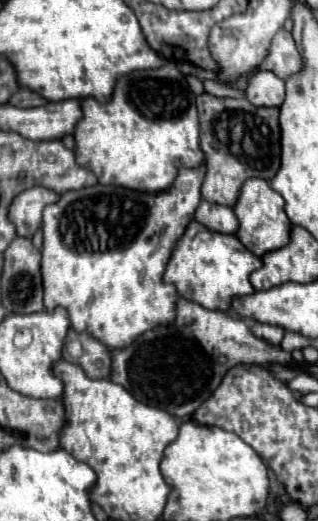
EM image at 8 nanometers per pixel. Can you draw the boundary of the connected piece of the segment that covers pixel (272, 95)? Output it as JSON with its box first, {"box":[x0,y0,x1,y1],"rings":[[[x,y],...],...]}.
{"box":[247,70,285,106],"rings":[[[259,70],[247,86],[247,100],[253,106],[281,106],[285,98],[285,80],[269,70]]]}

